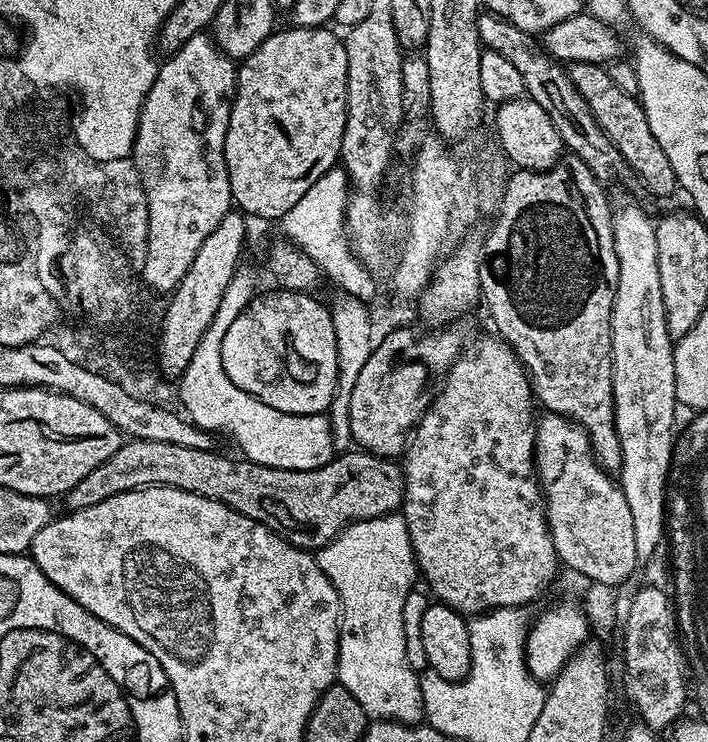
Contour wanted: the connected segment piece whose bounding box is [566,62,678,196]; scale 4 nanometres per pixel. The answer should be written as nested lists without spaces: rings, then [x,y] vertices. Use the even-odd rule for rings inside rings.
[[[578,62],[568,64],[566,69],[570,82],[577,88],[578,94],[586,100],[598,126],[609,136],[610,142],[618,150],[618,154],[622,154],[622,158],[628,163],[634,176],[637,176],[656,196],[668,196],[672,191],[677,191],[674,166],[670,166],[670,158],[666,158],[662,146],[658,146],[654,134],[650,134],[650,122],[646,122],[646,114],[639,99],[625,94],[610,79],[607,67]]]

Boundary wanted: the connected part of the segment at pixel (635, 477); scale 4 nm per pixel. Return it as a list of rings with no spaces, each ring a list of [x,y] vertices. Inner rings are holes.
[[[620,192],[610,200],[614,250],[618,254],[618,286],[612,311],[612,385],[614,386],[614,418],[622,462],[618,483],[626,494],[630,515],[634,517],[634,546],[637,561],[648,560],[666,540],[665,488],[671,466],[676,410],[674,340],[668,335],[666,310],[662,306],[662,282],[658,282],[658,242],[653,217],[648,217],[636,205],[636,200]]]

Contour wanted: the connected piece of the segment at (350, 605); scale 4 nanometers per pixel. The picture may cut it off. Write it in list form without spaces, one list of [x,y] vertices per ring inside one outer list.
[[[389,514],[378,518],[370,518],[369,520],[354,520],[347,528],[343,528],[326,547],[315,549],[314,555],[318,566],[326,574],[326,578],[330,578],[334,590],[340,592],[340,645],[338,646],[338,666],[336,667],[337,681],[346,690],[350,690],[350,694],[354,694],[354,698],[358,698],[362,710],[366,710],[369,718],[397,720],[399,724],[421,723],[425,717],[422,691],[419,689],[419,675],[410,666],[410,662],[406,662],[406,630],[402,622],[402,610],[406,606],[406,598],[414,591],[415,584],[412,583],[418,580],[418,569],[416,566],[416,555],[412,549],[410,534],[403,515]]]

